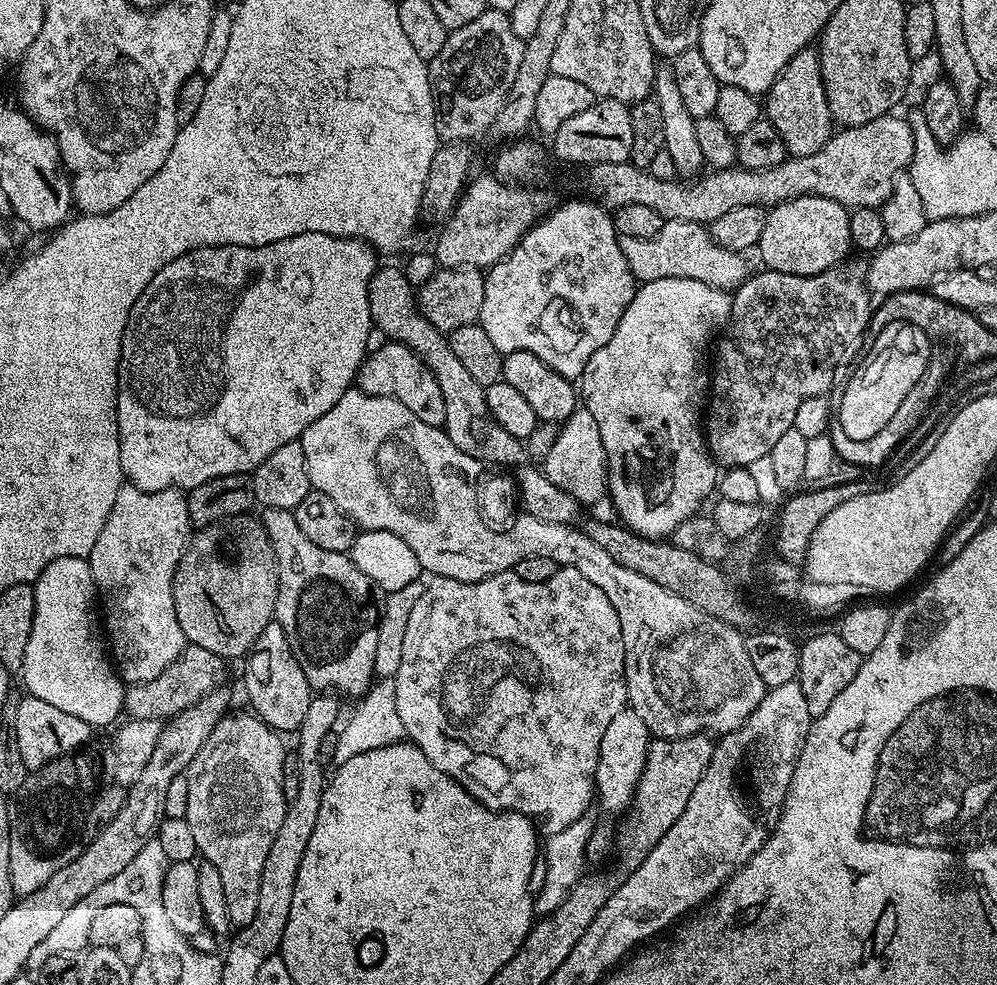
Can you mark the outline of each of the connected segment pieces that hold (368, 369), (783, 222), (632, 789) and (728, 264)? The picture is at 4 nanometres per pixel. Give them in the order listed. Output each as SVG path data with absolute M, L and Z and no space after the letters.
M384 342L381 348L373 347L364 358L364 364L356 376L355 383L360 391L371 396L394 398L406 406L422 422L430 422L430 426L441 427L446 418L446 402L442 398L442 390L438 386L438 378L430 374L430 370L405 344Z
M799 196L769 207L758 245L760 260L769 272L813 276L835 268L852 248L849 209L821 196Z
M625 706L612 719L610 726L606 726L606 734L602 734L602 746L598 756L598 770L596 771L596 791L598 804L608 812L620 812L633 803L636 795L636 783L646 762L650 733L646 722L638 718L638 714L630 706Z
M665 220L654 238L620 237L620 249L626 254L626 266L640 284L658 282L658 278L690 278L715 288L735 290L748 279L750 269L739 252L722 246L703 224L685 220Z

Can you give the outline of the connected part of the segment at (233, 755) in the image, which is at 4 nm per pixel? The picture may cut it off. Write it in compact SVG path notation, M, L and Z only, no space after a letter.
M226 714L214 726L214 730L210 734L210 738L206 738L206 742L202 746L202 750L198 750L198 754L190 762L187 770L188 785L190 786L190 798L186 802L186 814L184 819L188 821L190 831L194 833L194 842L196 843L196 851L210 865L214 866L214 870L218 870L218 875L222 878L222 887L226 893L226 910L230 910L230 918L233 925L237 929L244 928L250 922L254 922L254 910L258 910L258 885L262 882L262 866L266 866L266 858L270 854L270 846L274 842L274 838L278 834L278 829L282 827L282 818L286 818L286 810L288 809L289 800L284 796L284 761L286 753L284 753L285 737L279 732L275 732L269 724L264 723L259 716L255 714L247 714L248 716L232 716Z

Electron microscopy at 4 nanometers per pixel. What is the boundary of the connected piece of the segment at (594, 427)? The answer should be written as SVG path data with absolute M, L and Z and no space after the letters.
M577 407L570 418L560 425L560 433L554 441L550 454L542 462L542 470L558 490L570 494L581 506L596 504L605 499L608 490L608 459L602 446L602 434L598 434L598 422L594 422L594 414L586 407Z

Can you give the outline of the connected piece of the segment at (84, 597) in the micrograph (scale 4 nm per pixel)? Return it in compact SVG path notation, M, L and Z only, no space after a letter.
M67 556L50 562L50 566L46 566L34 581L34 587L34 630L30 630L30 642L26 642L22 669L27 695L42 698L50 702L50 706L58 706L58 710L63 710L65 714L74 714L74 718L82 718L82 722L91 724L93 729L100 730L112 723L115 725L124 712L126 685L106 651L102 624L98 619L98 593L87 559Z

